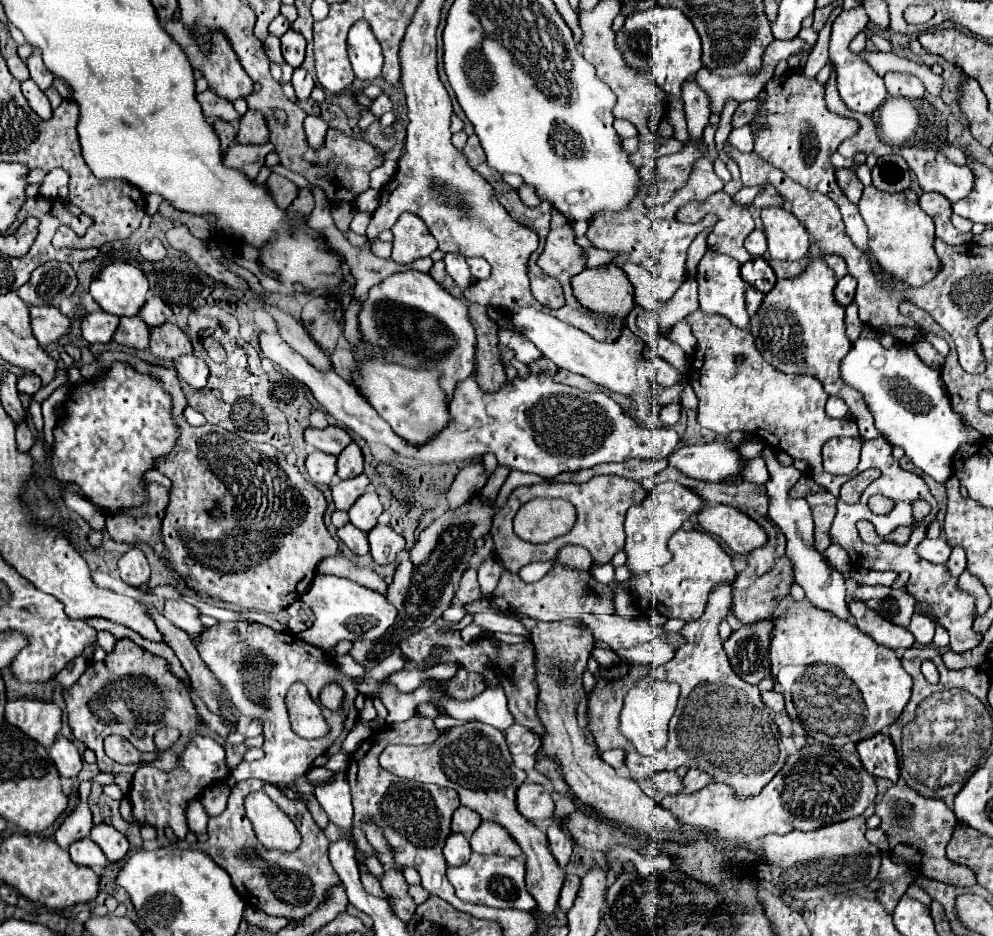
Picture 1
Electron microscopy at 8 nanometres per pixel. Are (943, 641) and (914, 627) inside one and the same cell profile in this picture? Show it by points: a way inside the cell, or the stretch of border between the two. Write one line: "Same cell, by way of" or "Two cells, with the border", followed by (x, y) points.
Two cells, with the border (927, 614), (927, 616), (933, 621), (933, 624), (935, 625), (935, 633), (932, 644)

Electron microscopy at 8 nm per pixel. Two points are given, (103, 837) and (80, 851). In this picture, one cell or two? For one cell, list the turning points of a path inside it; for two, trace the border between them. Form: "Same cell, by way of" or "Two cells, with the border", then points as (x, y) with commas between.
Two cells, with the border (89, 837), (101, 848), (109, 864)

